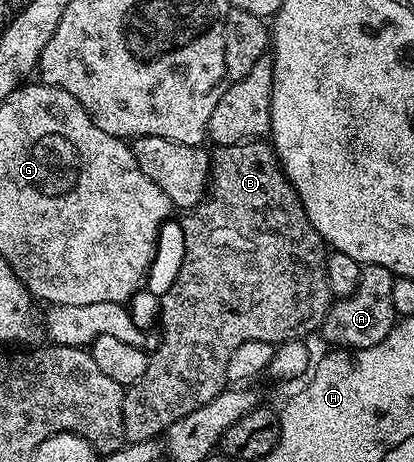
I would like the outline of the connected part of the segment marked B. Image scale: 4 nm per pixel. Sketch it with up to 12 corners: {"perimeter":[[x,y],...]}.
{"perimeter":[[267,141],[216,146],[128,442],[307,339],[326,243]]}

